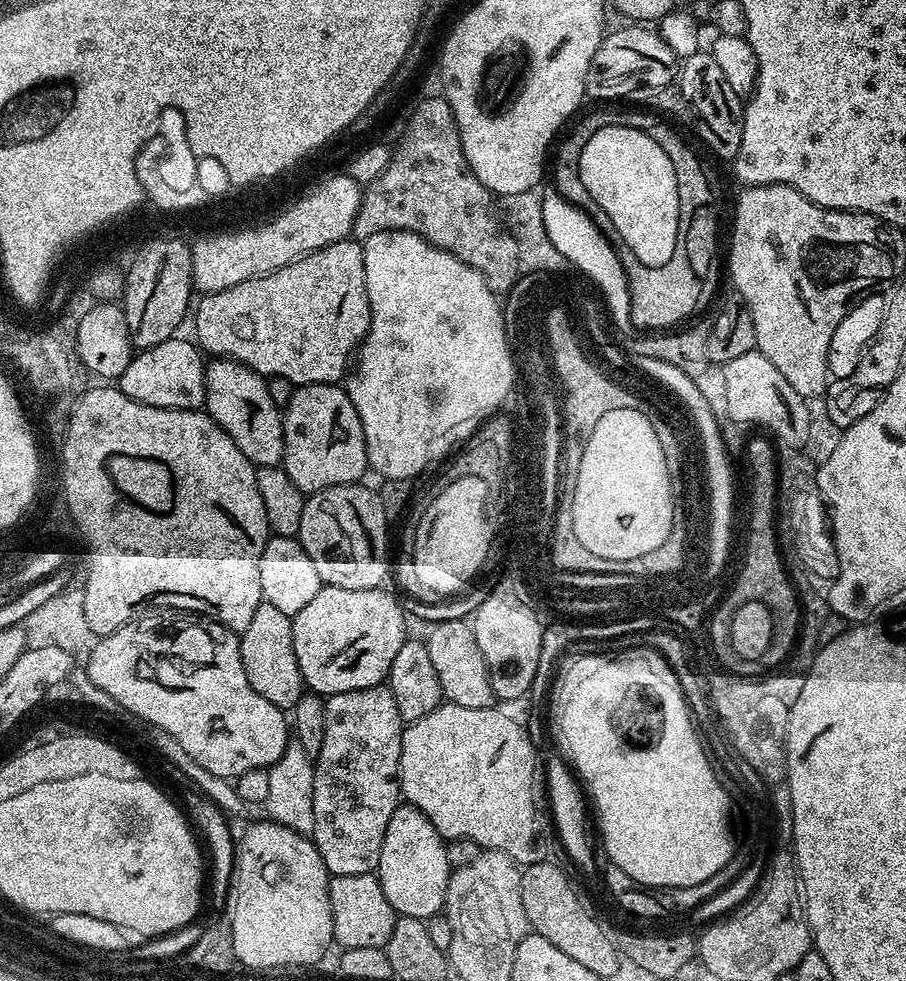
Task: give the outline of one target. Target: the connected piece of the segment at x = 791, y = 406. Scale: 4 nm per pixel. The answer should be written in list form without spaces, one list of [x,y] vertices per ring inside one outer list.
[[[760,352],[741,354],[729,364],[723,365],[722,383],[726,386],[726,410],[727,419],[741,426],[757,424],[765,428],[765,433],[777,436],[785,449],[803,449],[806,442],[806,434],[810,425],[810,414],[807,412],[807,399],[782,374],[770,358],[766,358]]]

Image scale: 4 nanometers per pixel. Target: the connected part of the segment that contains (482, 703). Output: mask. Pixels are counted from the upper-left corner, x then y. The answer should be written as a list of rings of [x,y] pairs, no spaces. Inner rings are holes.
[[[467,619],[444,620],[434,625],[426,635],[426,643],[430,662],[434,662],[434,674],[438,674],[440,695],[447,703],[471,708],[491,708],[497,703],[482,650],[478,650],[478,638],[474,638]]]

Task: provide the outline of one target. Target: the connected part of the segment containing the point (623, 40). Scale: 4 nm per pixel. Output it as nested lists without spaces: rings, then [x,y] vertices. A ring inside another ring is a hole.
[[[628,26],[620,28],[617,32],[609,31],[601,40],[594,58],[590,62],[590,70],[586,74],[585,93],[596,100],[616,100],[619,96],[627,97],[636,88],[642,86],[662,86],[668,88],[678,76],[678,57],[672,52],[670,46],[660,36],[659,31],[648,26]]]

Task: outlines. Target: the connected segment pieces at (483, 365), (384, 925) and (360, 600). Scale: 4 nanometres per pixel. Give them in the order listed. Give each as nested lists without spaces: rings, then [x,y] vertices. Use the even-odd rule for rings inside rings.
[[[382,230],[362,243],[370,326],[355,353],[346,391],[354,410],[358,410],[358,418],[362,418],[369,469],[384,480],[412,480],[423,468],[437,463],[430,456],[430,438],[454,426],[454,443],[463,445],[460,420],[484,408],[484,388],[505,388],[511,393],[516,368],[508,361],[500,317],[478,270],[406,230]]]
[[[342,874],[333,876],[328,881],[328,897],[332,911],[332,938],[341,949],[354,946],[374,946],[385,948],[390,942],[390,933],[394,930],[397,913],[386,902],[382,894],[379,875]]]
[[[322,586],[318,594],[292,617],[298,670],[311,691],[327,698],[339,692],[378,688],[387,681],[406,633],[399,602],[384,591],[383,587],[346,590]]]

